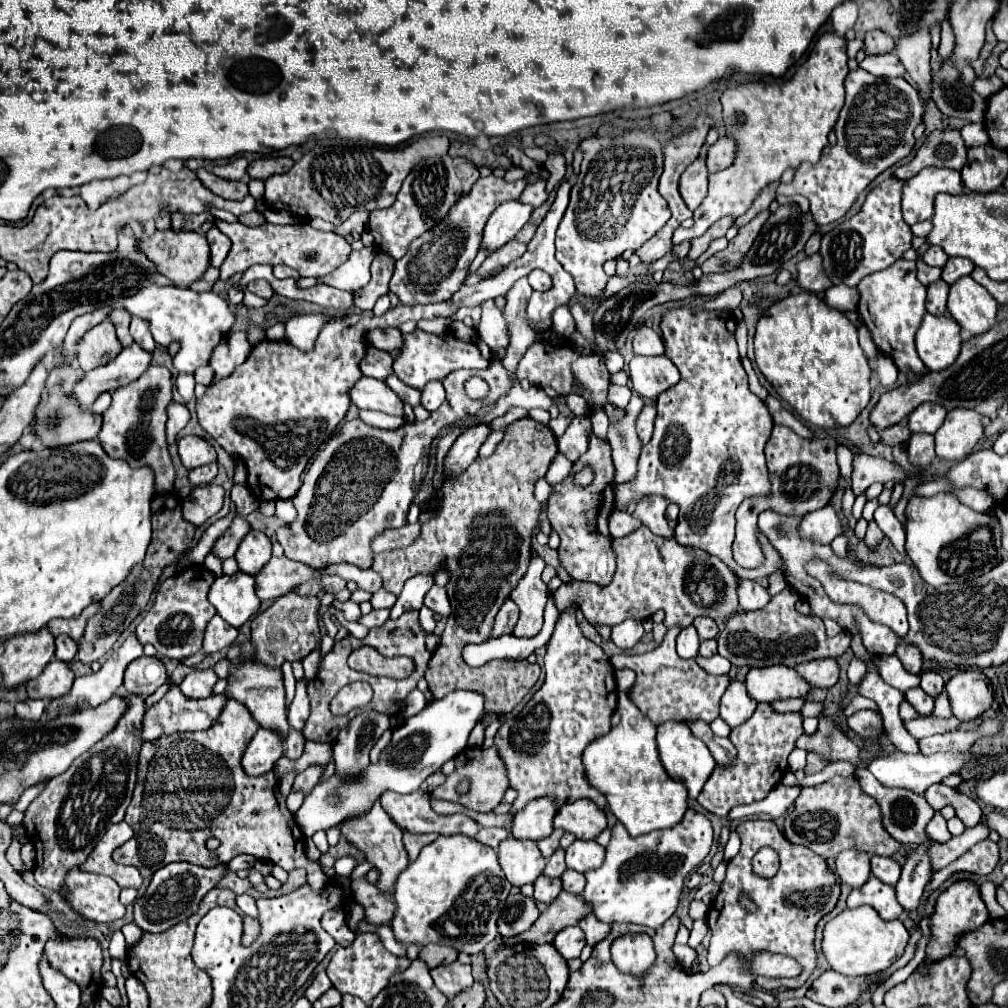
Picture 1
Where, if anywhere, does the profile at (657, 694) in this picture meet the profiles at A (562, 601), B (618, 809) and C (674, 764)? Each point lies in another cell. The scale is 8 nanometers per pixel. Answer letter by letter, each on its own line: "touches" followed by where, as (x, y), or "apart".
A: touches (674, 625)
B: touches (640, 710)
C: touches (671, 720)

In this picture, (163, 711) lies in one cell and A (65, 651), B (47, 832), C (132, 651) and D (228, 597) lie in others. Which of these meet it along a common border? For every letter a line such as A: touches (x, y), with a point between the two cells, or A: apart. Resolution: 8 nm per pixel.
A: apart
B: touches (141, 725)
C: apart
D: apart

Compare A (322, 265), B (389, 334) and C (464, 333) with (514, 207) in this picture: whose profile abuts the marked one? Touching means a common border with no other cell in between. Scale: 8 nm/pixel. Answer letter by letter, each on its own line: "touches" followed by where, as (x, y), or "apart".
A: apart
B: apart
C: apart

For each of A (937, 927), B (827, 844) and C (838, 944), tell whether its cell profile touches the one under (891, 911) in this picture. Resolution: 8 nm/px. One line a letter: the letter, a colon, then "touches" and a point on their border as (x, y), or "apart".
A: apart
B: apart
C: touches (875, 911)

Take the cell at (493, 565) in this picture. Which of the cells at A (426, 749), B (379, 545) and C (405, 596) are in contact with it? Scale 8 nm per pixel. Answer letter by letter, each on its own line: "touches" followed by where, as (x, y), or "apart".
A: touches (467, 690)
B: touches (402, 547)
C: touches (411, 577)

